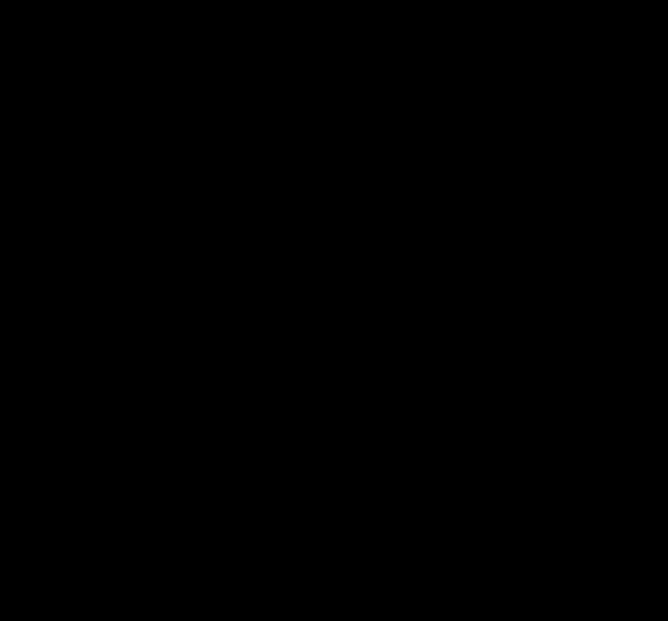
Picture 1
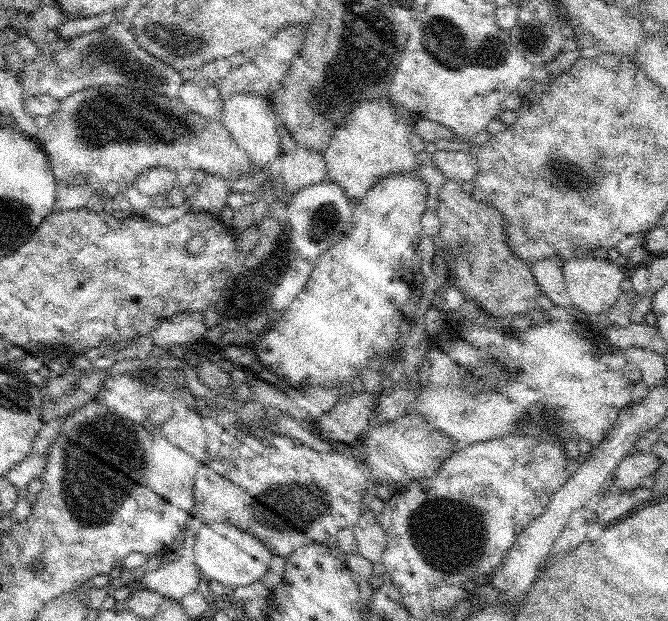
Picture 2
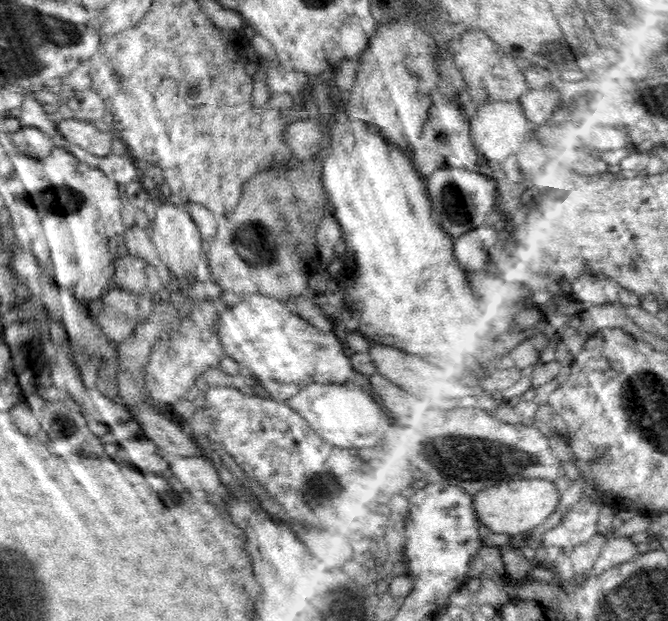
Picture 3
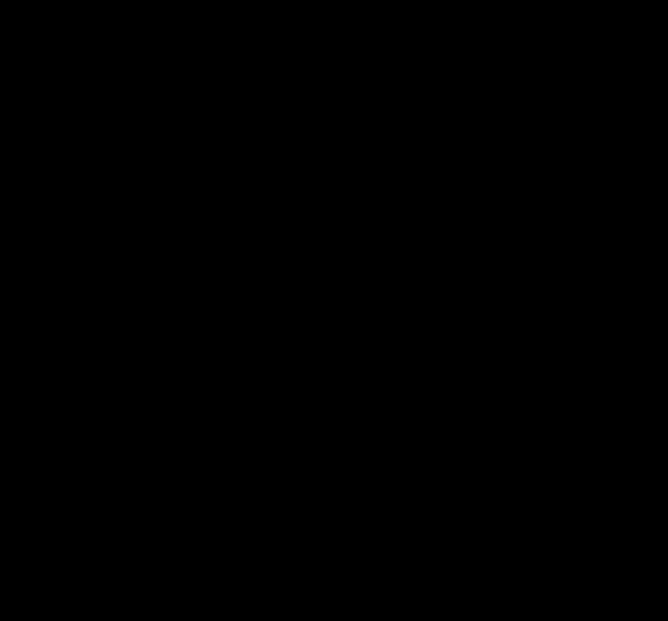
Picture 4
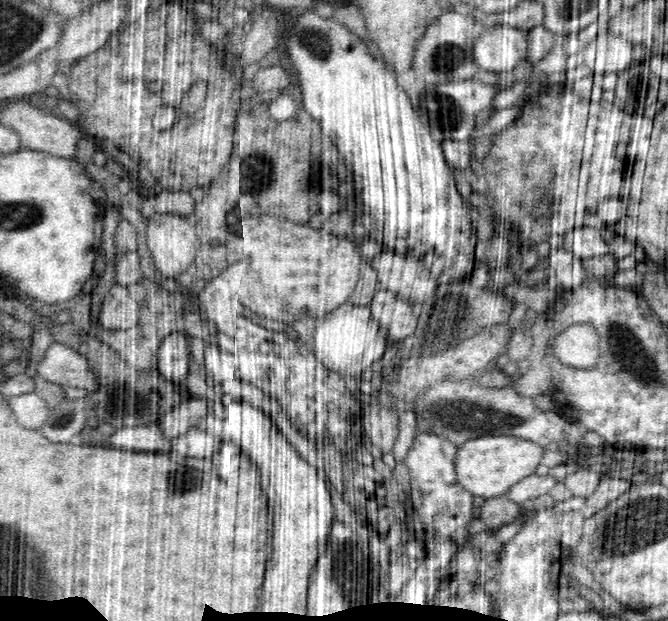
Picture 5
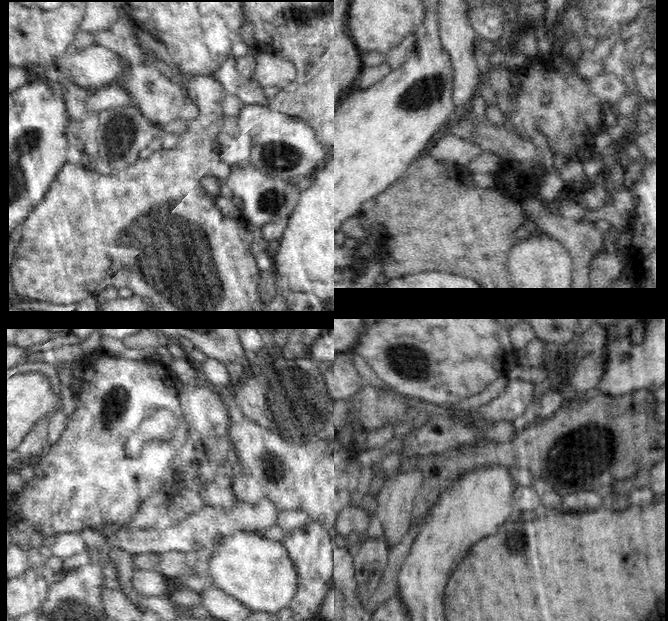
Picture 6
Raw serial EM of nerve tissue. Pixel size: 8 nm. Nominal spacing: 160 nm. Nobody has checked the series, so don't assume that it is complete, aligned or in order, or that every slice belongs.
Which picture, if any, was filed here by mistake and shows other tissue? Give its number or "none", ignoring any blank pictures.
none

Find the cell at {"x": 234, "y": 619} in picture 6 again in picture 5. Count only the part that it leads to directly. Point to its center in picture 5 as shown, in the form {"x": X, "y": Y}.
{"x": 536, "y": 485}

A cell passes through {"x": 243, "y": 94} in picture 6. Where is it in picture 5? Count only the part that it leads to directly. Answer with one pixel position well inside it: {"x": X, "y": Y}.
{"x": 572, "y": 4}

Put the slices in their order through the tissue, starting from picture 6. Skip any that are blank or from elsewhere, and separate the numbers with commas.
6, 5, 3, 2

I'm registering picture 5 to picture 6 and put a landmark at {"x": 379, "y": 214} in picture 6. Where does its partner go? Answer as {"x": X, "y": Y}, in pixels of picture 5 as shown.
{"x": 314, "y": 156}

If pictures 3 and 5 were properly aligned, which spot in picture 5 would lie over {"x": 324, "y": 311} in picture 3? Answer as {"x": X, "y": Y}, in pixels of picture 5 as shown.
{"x": 332, "y": 225}

